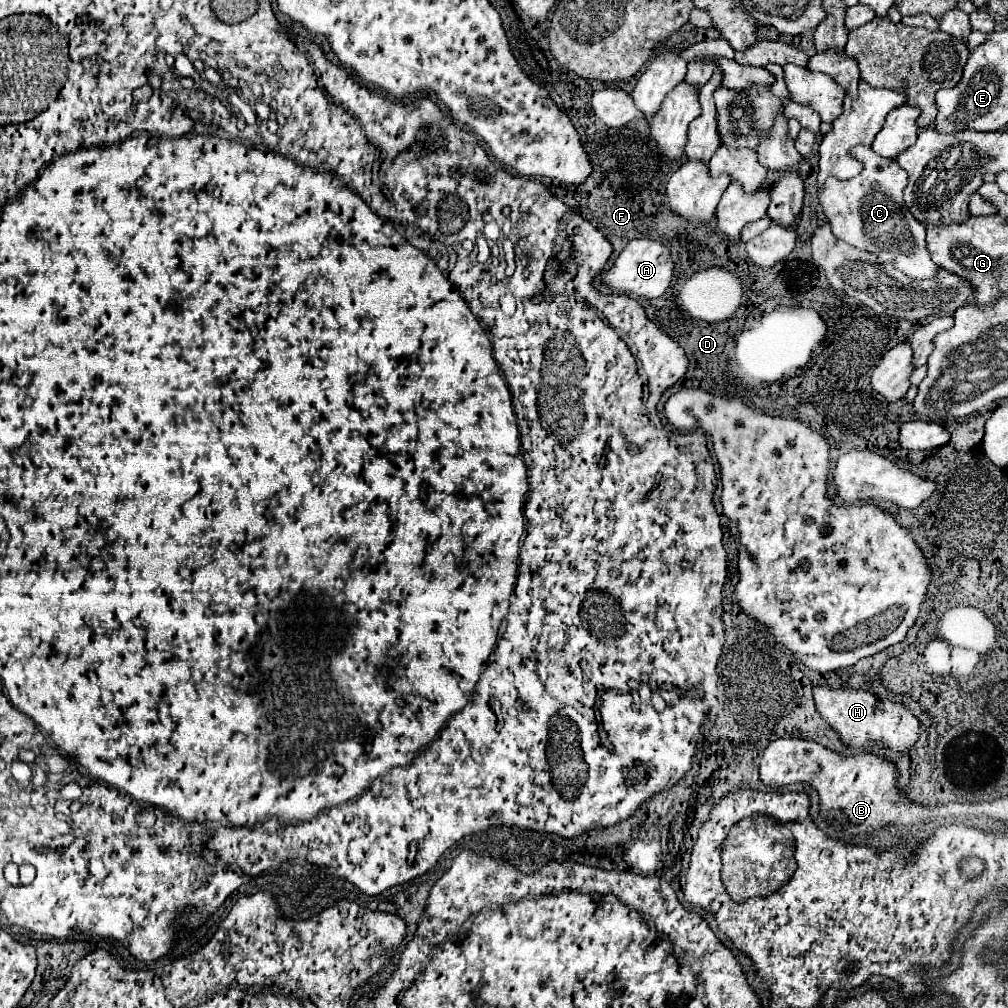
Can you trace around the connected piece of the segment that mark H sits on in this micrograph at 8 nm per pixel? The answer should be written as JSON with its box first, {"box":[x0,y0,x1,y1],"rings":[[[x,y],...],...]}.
{"box":[814,685,920,751],"rings":[[[814,685],[814,701],[822,719],[830,723],[832,729],[838,731],[842,741],[850,747],[862,747],[866,743],[884,743],[890,749],[906,751],[918,739],[920,723],[912,715],[912,711],[902,703],[894,703],[890,699],[878,699],[870,691],[852,689],[852,687],[832,689],[828,685]]]}

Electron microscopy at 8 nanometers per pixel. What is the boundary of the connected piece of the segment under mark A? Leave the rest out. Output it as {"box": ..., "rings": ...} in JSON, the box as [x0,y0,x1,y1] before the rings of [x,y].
{"box":[604,239,674,299],"rings":[[[634,239],[620,253],[614,267],[604,273],[604,283],[616,289],[618,293],[630,293],[634,297],[654,299],[668,289],[672,273],[674,273],[674,263],[670,257],[670,249],[666,245],[652,239]]]}

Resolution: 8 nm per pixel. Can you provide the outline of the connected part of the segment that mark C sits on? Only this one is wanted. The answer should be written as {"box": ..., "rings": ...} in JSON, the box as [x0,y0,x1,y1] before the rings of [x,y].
{"box":[818,145,938,279],"rings":[[[857,145],[850,150],[850,154],[863,164],[860,175],[856,175],[854,179],[836,179],[836,177],[828,177],[826,185],[822,185],[822,191],[818,195],[820,199],[820,207],[834,231],[834,235],[842,241],[846,241],[852,247],[858,249],[866,249],[870,253],[876,253],[878,259],[882,263],[892,261],[896,265],[896,269],[900,269],[902,273],[906,273],[912,279],[932,279],[938,273],[938,265],[932,263],[930,253],[926,249],[926,229],[922,223],[918,223],[914,219],[914,215],[908,213],[908,207],[902,203],[902,191],[908,183],[908,173],[893,161],[893,159],[882,158],[874,153],[871,147]]]}

